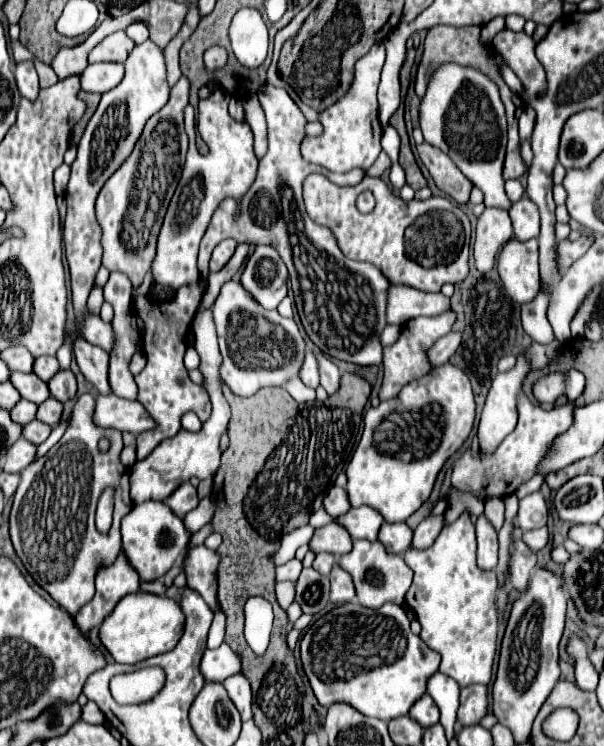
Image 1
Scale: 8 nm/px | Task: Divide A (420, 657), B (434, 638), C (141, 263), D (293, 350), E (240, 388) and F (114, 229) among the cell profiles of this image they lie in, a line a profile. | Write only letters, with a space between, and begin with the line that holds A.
A
B
C F
D E

